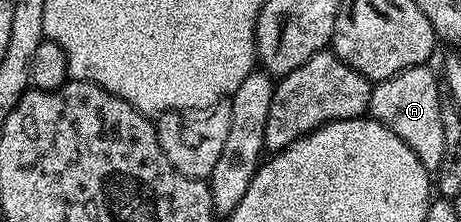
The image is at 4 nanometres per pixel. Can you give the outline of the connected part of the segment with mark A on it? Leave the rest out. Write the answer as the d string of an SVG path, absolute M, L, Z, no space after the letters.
M428 65L412 66L376 83L371 92L367 114L376 122L382 122L391 132L395 132L395 136L399 136L399 140L403 140L403 144L407 144L407 148L411 148L411 152L419 156L426 170L436 172L439 160L443 160L443 86L438 75L436 78L429 69Z

